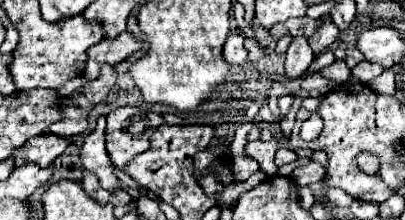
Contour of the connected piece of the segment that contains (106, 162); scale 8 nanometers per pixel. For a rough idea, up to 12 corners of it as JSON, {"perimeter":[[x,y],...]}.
{"perimeter":[[105,115],[85,137],[81,163],[103,189],[121,185],[105,149]]}

